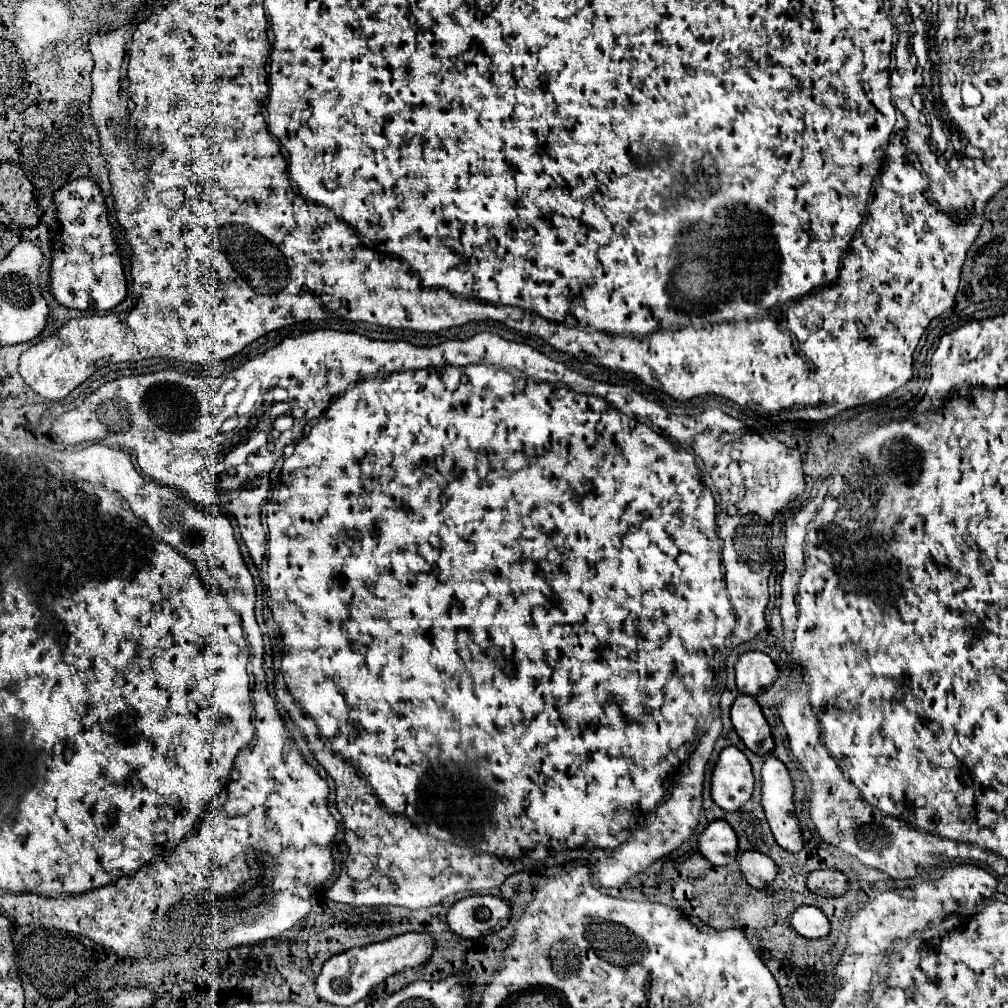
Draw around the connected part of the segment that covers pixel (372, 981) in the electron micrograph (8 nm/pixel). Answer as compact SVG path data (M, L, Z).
M409 932L391 940L383 940L383 942L375 942L363 948L351 948L347 952L335 954L331 956L323 968L321 974L317 976L315 982L315 992L319 996L319 1000L333 1004L333 1006L353 1006L355 1002L363 1000L369 990L377 984L381 984L387 976L405 970L407 966L419 966L423 964L433 952L433 940L427 934L417 934L417 932Z

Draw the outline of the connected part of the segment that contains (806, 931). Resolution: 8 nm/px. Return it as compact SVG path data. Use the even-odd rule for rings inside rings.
M799 906L791 916L789 916L791 928L803 936L803 938L823 938L829 934L829 920L827 916L815 908L815 906Z

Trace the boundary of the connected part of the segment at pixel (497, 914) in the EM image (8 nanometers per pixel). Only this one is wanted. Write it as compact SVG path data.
M469 896L447 910L447 926L453 934L479 938L501 930L509 920L509 904L497 896Z

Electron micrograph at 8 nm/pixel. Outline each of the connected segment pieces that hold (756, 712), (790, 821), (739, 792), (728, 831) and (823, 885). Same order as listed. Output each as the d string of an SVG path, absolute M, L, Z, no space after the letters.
M739 694L731 708L731 722L745 746L755 754L771 754L773 736L769 724L753 696Z
M767 756L761 768L761 804L777 844L787 852L803 848L801 828L793 816L793 782L781 760Z
M735 746L723 748L711 778L713 802L727 812L739 810L751 798L753 782L755 780L747 756Z
M725 820L711 822L699 834L699 852L715 866L723 866L737 856L737 836Z
M815 870L807 874L807 888L819 896L841 896L847 890L847 878L837 870Z

